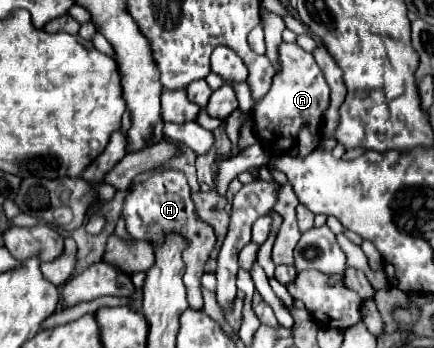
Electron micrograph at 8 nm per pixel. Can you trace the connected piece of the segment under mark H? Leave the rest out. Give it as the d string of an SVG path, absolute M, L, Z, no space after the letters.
M166 167L156 169L146 181L134 183L134 187L128 191L124 199L122 215L126 219L126 229L134 239L144 239L152 245L158 245L164 241L164 235L168 231L178 231L188 239L188 247L184 253L184 261L186 261L184 285L188 289L190 307L196 311L202 311L200 277L204 273L206 259L212 255L212 249L216 247L216 237L210 225L194 217L194 203L190 197L190 185L186 181L186 175L176 169L166 169Z

